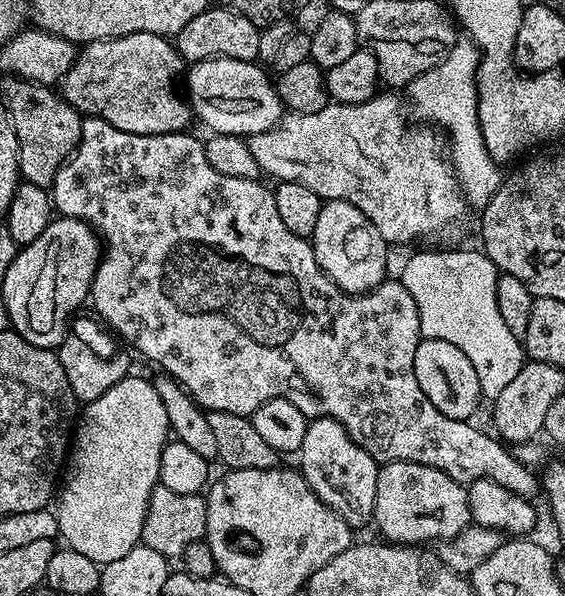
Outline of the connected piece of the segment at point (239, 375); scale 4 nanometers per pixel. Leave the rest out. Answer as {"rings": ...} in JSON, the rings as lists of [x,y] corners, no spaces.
{"rings":[[[83,118],[82,135],[80,142],[76,144],[76,152],[64,162],[64,166],[52,180],[50,192],[57,214],[76,217],[79,221],[89,223],[100,221],[99,228],[102,233],[104,228],[106,248],[103,250],[103,260],[96,269],[96,278],[92,281],[90,290],[90,305],[96,308],[97,315],[114,332],[121,333],[142,356],[149,357],[156,365],[161,365],[164,368],[161,370],[172,380],[179,382],[205,411],[232,412],[234,415],[248,417],[270,399],[290,399],[290,403],[294,403],[294,407],[298,407],[304,417],[329,417],[342,423],[350,439],[354,439],[354,443],[362,446],[378,463],[422,463],[426,467],[446,471],[450,479],[465,487],[478,479],[490,479],[501,487],[506,487],[506,491],[514,491],[514,495],[535,498],[535,493],[541,492],[542,485],[529,466],[521,463],[491,432],[483,433],[478,426],[472,425],[476,423],[471,420],[459,421],[450,419],[450,415],[442,415],[442,411],[438,411],[438,407],[434,407],[434,403],[426,399],[426,391],[418,387],[418,375],[414,375],[414,351],[422,339],[418,307],[414,307],[414,298],[410,291],[406,291],[404,284],[398,279],[386,279],[369,293],[342,291],[342,287],[335,285],[320,269],[311,240],[294,235],[294,231],[290,231],[290,227],[282,223],[282,215],[278,215],[275,192],[260,185],[259,180],[234,179],[234,175],[222,175],[222,171],[214,171],[214,167],[210,167],[210,159],[206,159],[204,141],[191,137],[190,134],[191,132],[181,131],[162,135],[134,135],[130,131],[118,131],[118,127],[106,123],[106,119]]]}

